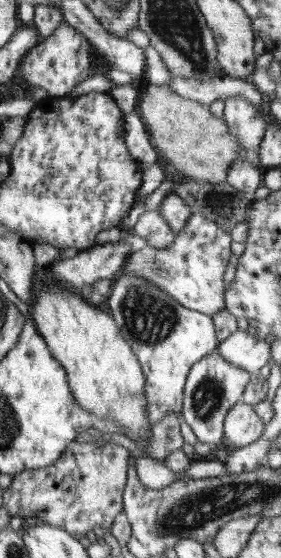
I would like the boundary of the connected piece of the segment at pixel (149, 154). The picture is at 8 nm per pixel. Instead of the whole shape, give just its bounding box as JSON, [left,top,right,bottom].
[123,111,158,167]

